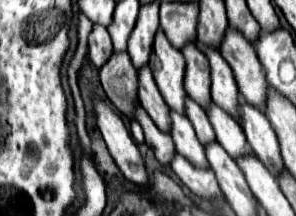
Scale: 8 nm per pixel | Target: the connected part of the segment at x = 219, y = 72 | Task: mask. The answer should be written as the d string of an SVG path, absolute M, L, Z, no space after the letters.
M196 40L198 48L204 48L208 60L210 60L210 70L212 70L212 100L216 106L220 106L224 112L228 112L234 120L240 122L240 92L234 80L234 74L226 60L220 56L210 46L204 46Z

